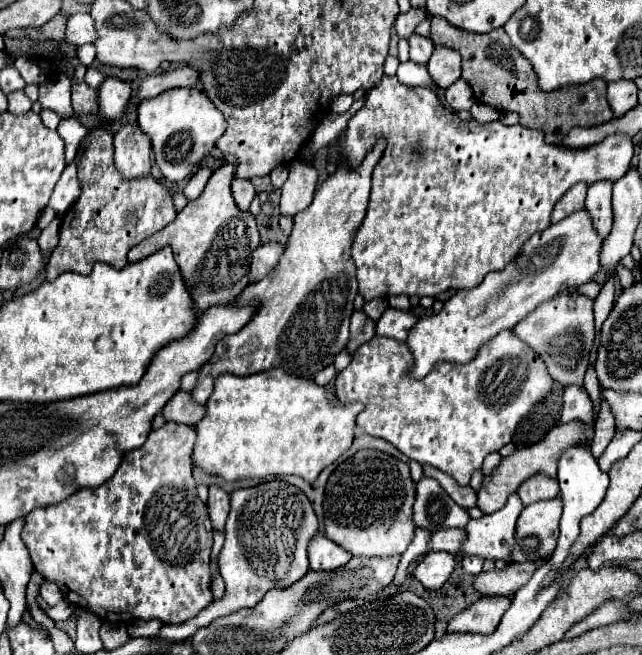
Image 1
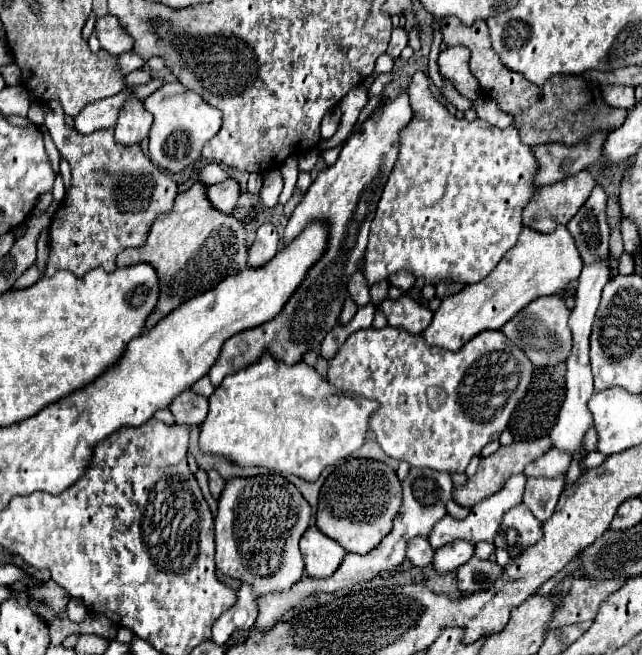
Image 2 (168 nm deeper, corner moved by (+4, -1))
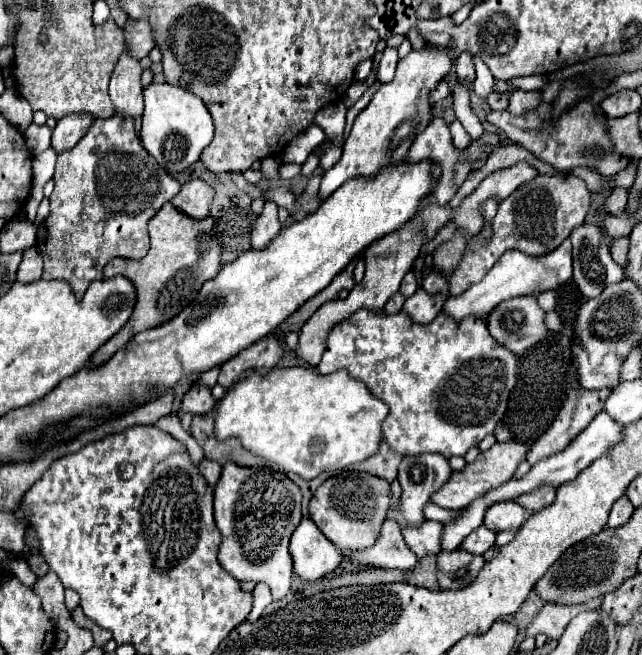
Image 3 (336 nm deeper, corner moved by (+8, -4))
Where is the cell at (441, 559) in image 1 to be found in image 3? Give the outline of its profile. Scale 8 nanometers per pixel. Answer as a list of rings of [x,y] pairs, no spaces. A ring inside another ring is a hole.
[[[480,526],[476,528],[470,536],[464,538],[464,542],[460,544],[460,550],[466,550],[466,552],[472,552],[472,554],[484,554],[488,548],[494,546],[494,532]]]

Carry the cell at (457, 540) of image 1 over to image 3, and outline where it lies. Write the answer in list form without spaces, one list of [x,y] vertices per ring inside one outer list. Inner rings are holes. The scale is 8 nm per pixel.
[[[390,518],[384,522],[380,538],[376,544],[364,552],[344,552],[354,564],[372,564],[380,568],[398,568],[408,570],[418,564],[416,554],[404,544],[402,532],[396,528],[396,522]]]

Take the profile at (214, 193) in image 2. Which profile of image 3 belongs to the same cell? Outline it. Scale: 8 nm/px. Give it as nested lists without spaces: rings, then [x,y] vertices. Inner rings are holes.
[[[190,180],[180,188],[172,204],[180,208],[184,214],[200,220],[210,216],[210,204],[214,200],[214,194],[214,188],[208,186],[204,180]]]

